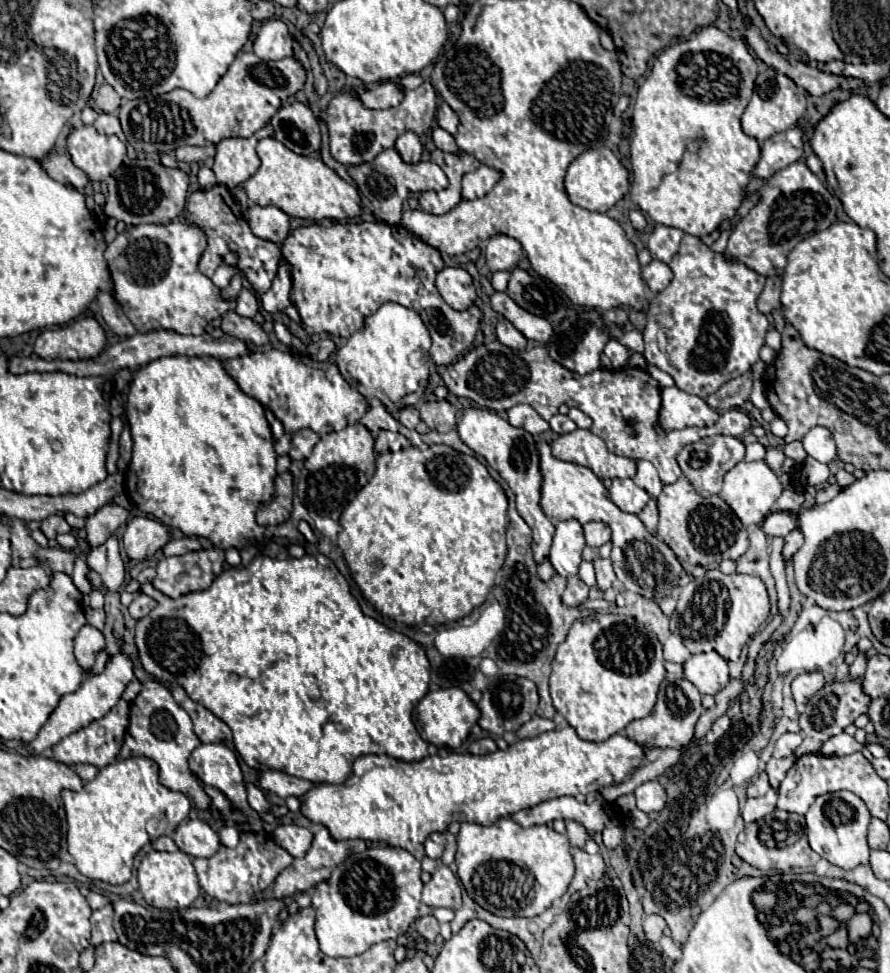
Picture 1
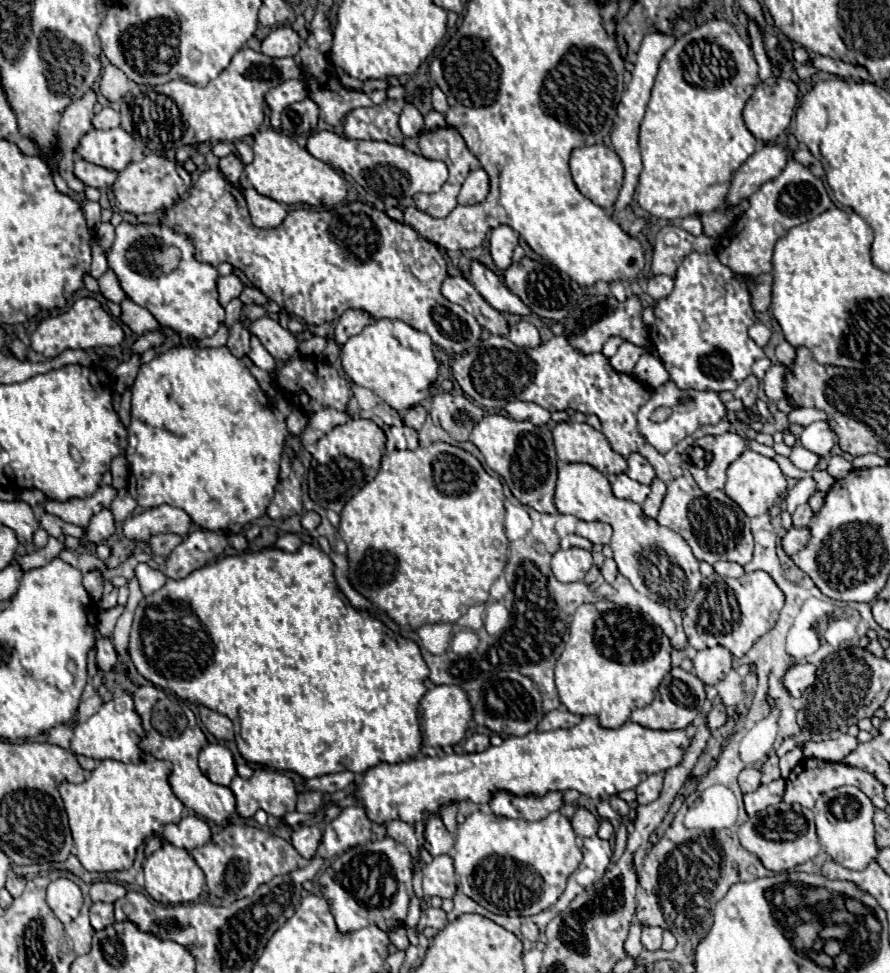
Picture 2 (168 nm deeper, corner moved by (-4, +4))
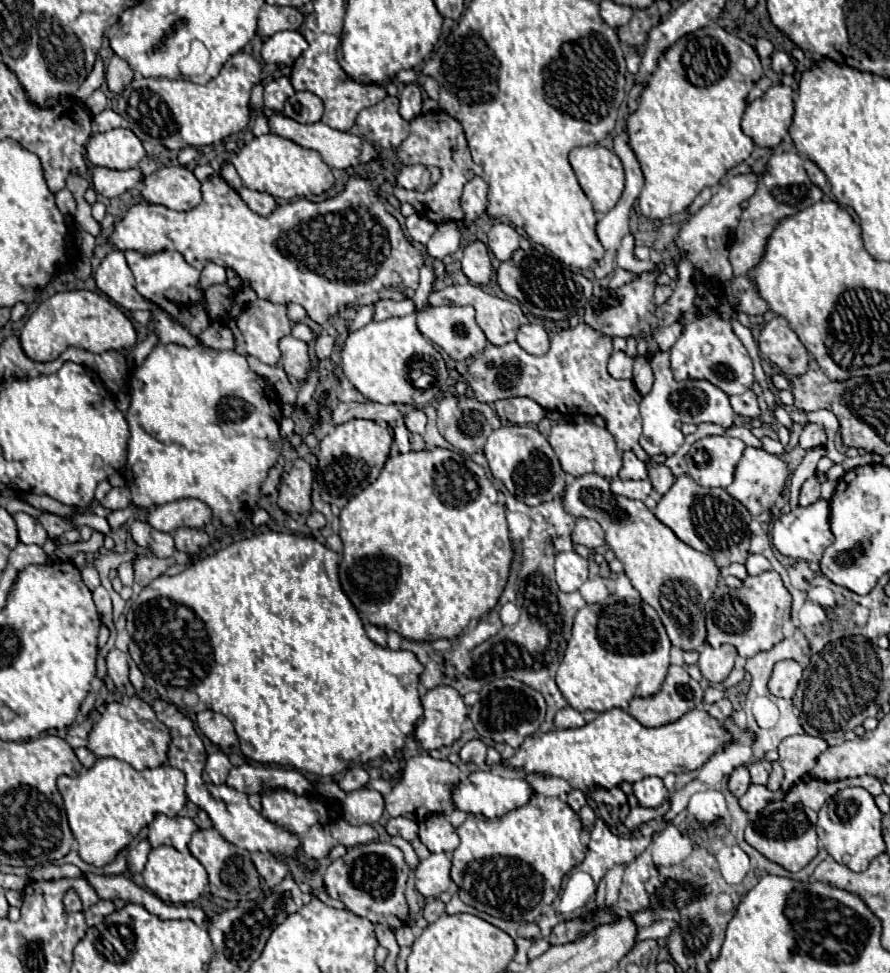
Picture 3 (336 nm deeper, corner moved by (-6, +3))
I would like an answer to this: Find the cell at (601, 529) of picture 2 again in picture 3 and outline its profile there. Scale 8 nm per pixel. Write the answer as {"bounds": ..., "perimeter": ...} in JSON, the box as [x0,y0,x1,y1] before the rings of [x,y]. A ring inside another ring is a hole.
{"bounds":[572,519,606,549],"perimeter":[[[578,519],[576,527],[574,527],[574,533],[572,533],[572,541],[580,543],[580,545],[586,545],[590,549],[596,549],[596,547],[606,543],[606,535],[604,535],[604,529],[596,521]]]}

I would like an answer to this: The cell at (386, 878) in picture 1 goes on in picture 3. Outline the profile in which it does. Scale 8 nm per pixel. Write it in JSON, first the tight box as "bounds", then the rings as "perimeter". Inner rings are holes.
{"bounds":[324,843,410,923],"perimeter":[[[366,843],[346,851],[344,857],[328,865],[324,873],[324,887],[332,899],[340,899],[346,911],[374,919],[374,915],[394,915],[398,921],[406,923],[408,905],[406,905],[406,881],[410,867],[406,865],[402,851],[390,843]]]}

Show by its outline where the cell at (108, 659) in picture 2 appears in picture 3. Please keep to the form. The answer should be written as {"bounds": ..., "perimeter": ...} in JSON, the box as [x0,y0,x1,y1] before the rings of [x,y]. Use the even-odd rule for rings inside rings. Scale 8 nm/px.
{"bounds":[106,649,128,687],"perimeter":[[[112,649],[106,655],[106,669],[108,677],[114,681],[116,687],[122,687],[128,683],[128,653],[120,649]]]}

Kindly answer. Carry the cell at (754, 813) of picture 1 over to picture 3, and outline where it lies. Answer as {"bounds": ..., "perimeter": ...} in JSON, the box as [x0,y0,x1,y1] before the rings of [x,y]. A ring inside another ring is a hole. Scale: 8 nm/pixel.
{"bounds":[740,785,785,821],"perimeter":[[[750,785],[750,789],[746,791],[746,795],[740,797],[740,807],[746,811],[750,821],[756,821],[762,813],[762,809],[770,803],[770,801],[782,800],[785,793],[782,789],[771,791],[766,785]]]}

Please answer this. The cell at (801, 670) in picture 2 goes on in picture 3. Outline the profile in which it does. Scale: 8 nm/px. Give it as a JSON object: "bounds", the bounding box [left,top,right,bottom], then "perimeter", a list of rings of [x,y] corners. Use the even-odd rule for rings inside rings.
{"bounds":[768,661,804,699],"perimeter":[[[778,661],[774,665],[768,687],[774,695],[784,697],[784,699],[792,699],[798,689],[798,683],[802,679],[802,673],[804,673],[804,669],[796,661]]]}

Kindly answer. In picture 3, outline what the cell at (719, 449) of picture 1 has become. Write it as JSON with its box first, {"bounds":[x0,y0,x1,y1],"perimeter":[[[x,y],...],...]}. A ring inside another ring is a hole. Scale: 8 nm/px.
{"bounds":[690,437,744,487],"perimeter":[[[704,437],[690,449],[692,477],[702,487],[728,487],[734,467],[742,457],[744,443],[734,437]]]}

